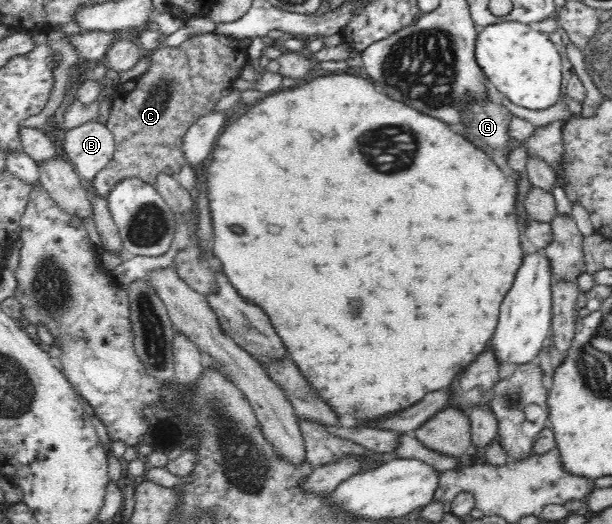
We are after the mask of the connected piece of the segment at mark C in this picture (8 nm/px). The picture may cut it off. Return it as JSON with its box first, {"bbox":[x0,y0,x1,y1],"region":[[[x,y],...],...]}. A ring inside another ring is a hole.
{"bbox":[90,32,248,199],"region":[[[216,32],[194,33],[180,46],[162,44],[158,47],[153,48],[154,52],[150,54],[152,64],[148,72],[124,83],[115,90],[111,98],[112,106],[106,124],[112,131],[115,142],[113,158],[90,181],[96,193],[102,195],[104,199],[107,198],[114,183],[127,176],[138,176],[148,183],[152,182],[158,171],[177,176],[187,163],[182,147],[186,132],[199,116],[206,114],[220,100],[224,89],[232,87],[248,60],[248,49],[240,39]]]}

